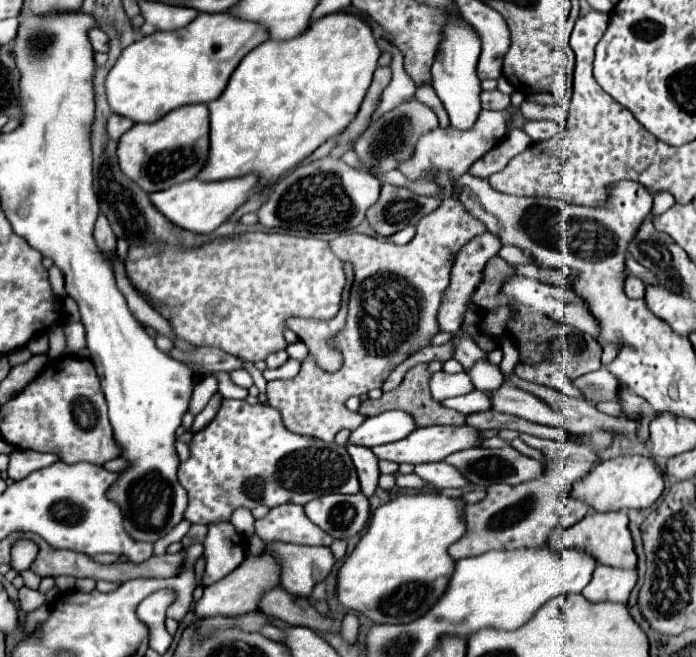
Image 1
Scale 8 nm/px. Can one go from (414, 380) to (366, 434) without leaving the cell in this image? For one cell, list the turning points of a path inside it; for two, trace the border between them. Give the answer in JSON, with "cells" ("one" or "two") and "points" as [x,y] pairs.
{"cells":"two","points":[[366,418],[374,417],[375,415],[380,415],[385,411],[401,410],[409,412],[415,418],[415,423],[418,425],[418,427]]}

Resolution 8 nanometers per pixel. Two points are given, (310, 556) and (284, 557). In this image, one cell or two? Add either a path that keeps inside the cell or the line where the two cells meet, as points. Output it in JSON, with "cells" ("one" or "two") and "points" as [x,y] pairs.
{"cells":"one","points":[[297,562]]}

